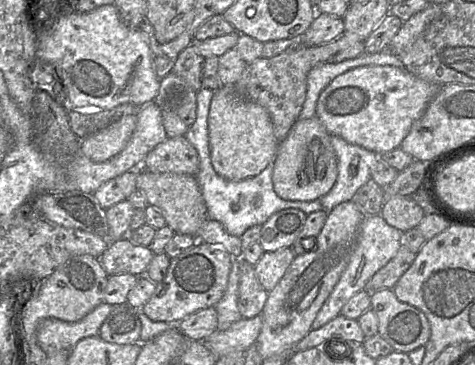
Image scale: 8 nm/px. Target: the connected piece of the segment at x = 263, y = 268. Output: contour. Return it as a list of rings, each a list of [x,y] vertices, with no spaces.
[[[292,248],[264,252],[254,269],[260,285],[269,293],[282,278],[295,257]]]

